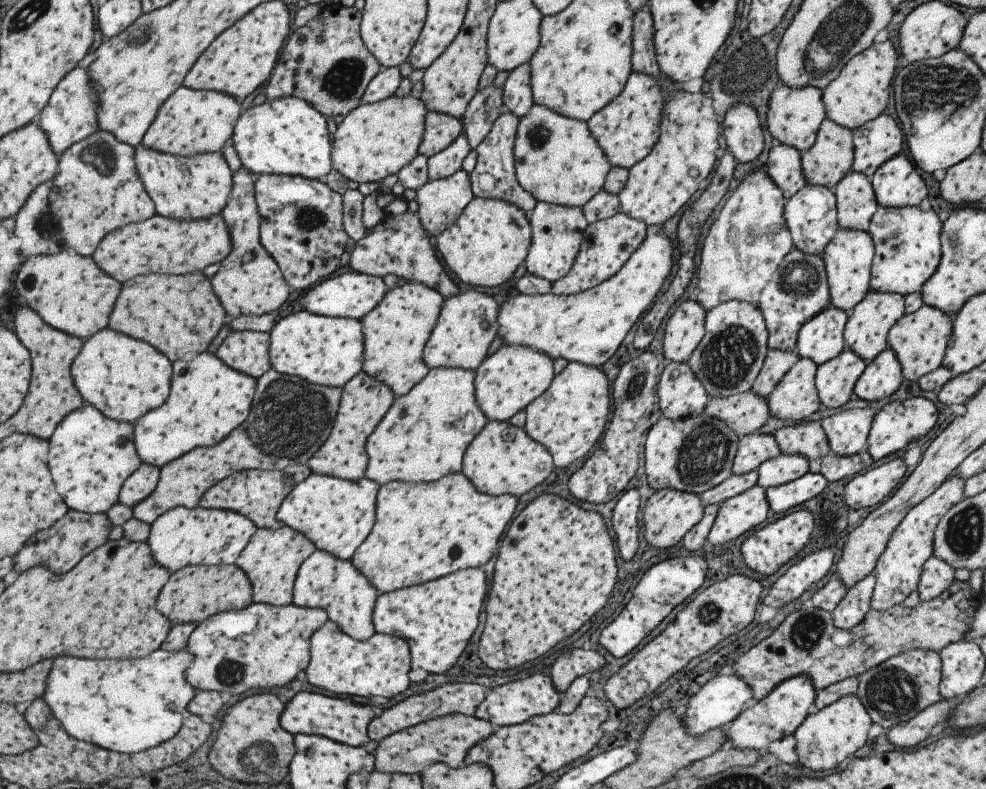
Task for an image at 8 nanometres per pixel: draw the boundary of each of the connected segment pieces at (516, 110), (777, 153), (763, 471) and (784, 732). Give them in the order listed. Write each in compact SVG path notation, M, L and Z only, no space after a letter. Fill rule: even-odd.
M525 62L511 70L502 88L504 109L520 119L526 116L535 103L531 89L531 64Z
M775 143L763 169L774 184L781 188L786 200L800 192L808 183L803 175L799 153L794 147Z
M785 455L764 461L758 468L757 485L764 489L796 480L809 472L809 459L802 455Z
M796 675L786 679L764 698L746 706L727 730L728 738L736 748L766 752L775 740L795 733L812 711L816 697L817 690L810 675Z

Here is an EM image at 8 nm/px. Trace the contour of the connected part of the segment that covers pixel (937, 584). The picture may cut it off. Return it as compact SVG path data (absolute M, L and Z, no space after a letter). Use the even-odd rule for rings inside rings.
M932 555L922 567L917 591L922 601L929 601L940 596L952 583L955 568L940 557Z

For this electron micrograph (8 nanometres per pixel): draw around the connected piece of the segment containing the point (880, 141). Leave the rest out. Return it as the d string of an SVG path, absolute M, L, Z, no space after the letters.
M882 113L852 130L854 158L851 170L871 177L882 164L904 152L903 132L896 120Z

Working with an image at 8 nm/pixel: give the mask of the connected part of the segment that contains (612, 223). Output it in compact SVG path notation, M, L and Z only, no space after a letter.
M622 212L590 223L584 229L582 244L570 272L552 283L551 292L558 296L575 295L614 276L647 237L646 225L644 221L633 219Z

